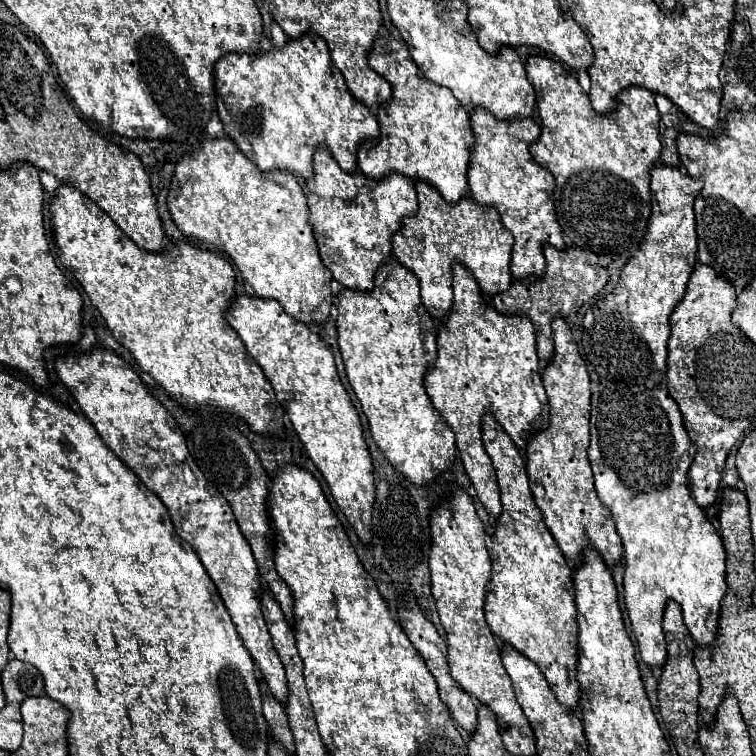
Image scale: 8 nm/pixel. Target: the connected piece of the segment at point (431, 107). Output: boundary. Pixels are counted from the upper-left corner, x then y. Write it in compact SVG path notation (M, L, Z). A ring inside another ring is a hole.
M381 30L379 38L375 40L369 66L389 80L393 100L389 104L381 104L379 108L377 118L381 124L381 136L359 146L359 170L371 180L383 180L397 172L409 176L411 180L431 184L449 204L459 202L469 192L467 170L471 162L471 148L475 146L469 114L449 88L437 86L421 74L405 42L395 40L387 30Z

